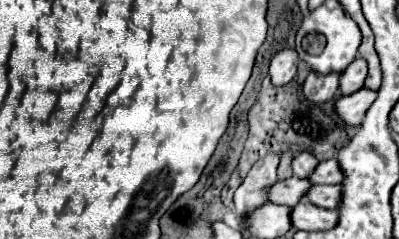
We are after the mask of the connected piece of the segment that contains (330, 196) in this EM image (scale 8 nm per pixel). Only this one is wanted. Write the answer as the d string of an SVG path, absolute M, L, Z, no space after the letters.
M312 185L306 191L306 197L322 209L336 209L340 201L340 185Z

